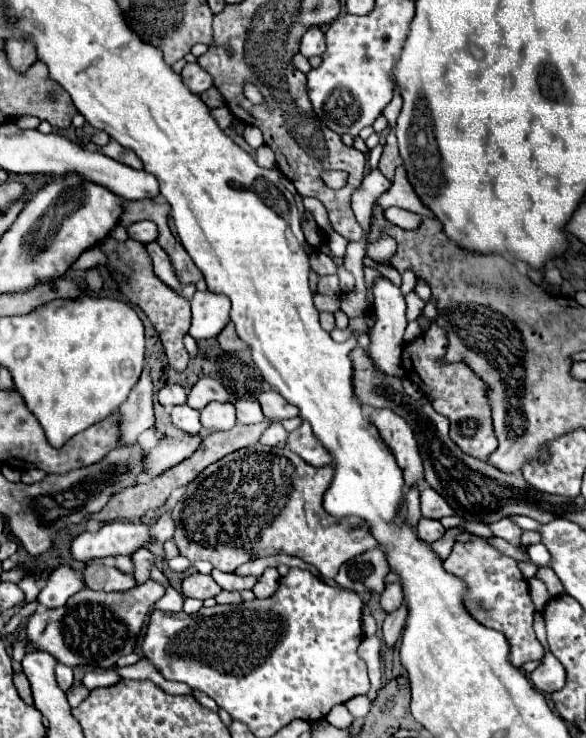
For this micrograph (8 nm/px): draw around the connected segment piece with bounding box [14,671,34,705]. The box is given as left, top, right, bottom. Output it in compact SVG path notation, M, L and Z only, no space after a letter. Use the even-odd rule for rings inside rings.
M16 671L16 673L14 673L14 685L16 685L16 689L18 689L20 697L24 699L24 703L32 705L34 701L32 701L32 691L30 691L30 683L28 683L28 679L26 679L26 675L24 675L22 671Z

